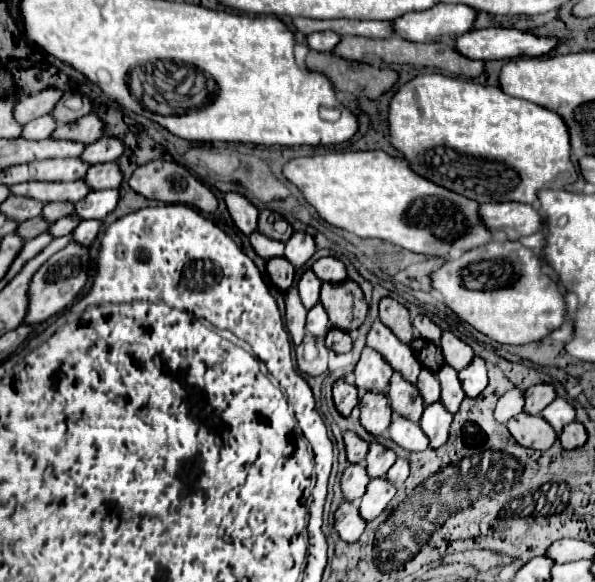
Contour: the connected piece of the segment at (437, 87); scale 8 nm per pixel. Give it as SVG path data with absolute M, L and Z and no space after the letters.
M421 74L417 78L413 78L411 82L407 82L405 86L401 86L397 90L397 94L393 96L391 100L391 106L389 106L389 126L391 126L391 144L395 148L399 148L403 152L403 158L411 162L413 170L417 174L421 174L423 178L439 184L439 186L445 186L461 196L467 196L467 198L473 198L477 202L509 202L509 200L515 200L515 202L525 202L525 204L535 204L537 202L537 194L541 190L547 190L547 188L563 188L567 184L573 184L577 180L577 172L575 172L575 166L571 162L571 142L569 142L569 130L565 126L565 122L561 120L561 116L549 108L543 108L539 104L533 104L529 100L521 100L521 98L515 98L515 96L509 96L505 94L499 86L481 86L477 82L467 81L465 78L453 78L453 76L445 76L445 74Z

